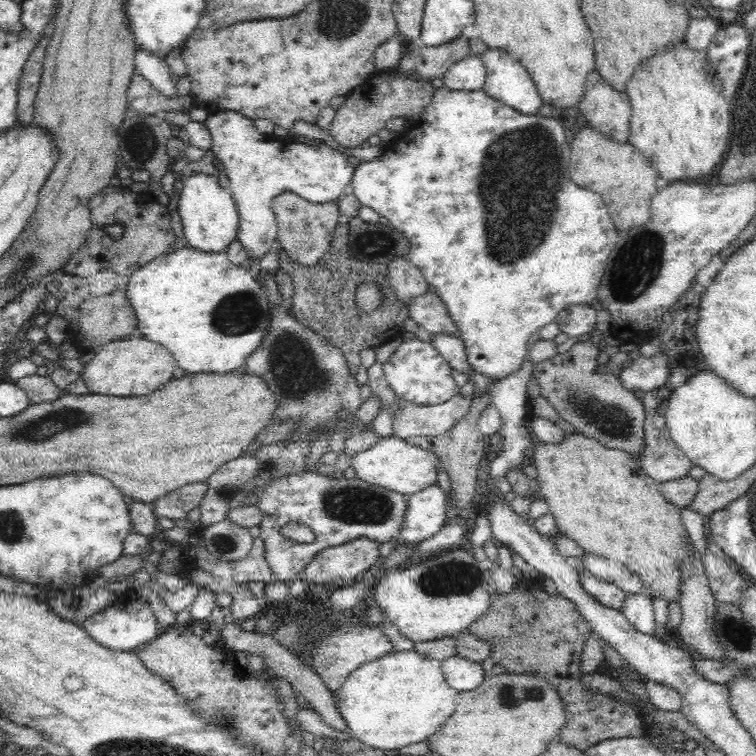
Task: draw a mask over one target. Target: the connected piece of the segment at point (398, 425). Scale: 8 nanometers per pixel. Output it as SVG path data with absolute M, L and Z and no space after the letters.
M460 392L434 406L418 406L401 401L393 416L393 435L406 440L413 436L443 435L463 420L473 400L472 395Z

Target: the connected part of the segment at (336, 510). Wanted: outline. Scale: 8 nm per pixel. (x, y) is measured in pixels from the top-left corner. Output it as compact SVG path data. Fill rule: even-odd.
M302 471L273 480L256 492L260 501L257 507L263 512L259 524L264 540L268 567L274 573L274 581L283 583L292 580L320 552L326 548L347 544L360 538L372 540L378 545L395 539L398 542L402 532L408 496L387 488L368 484L358 477L330 479L321 473ZM288 522L302 522L314 533L316 540L299 544L282 536L280 530Z

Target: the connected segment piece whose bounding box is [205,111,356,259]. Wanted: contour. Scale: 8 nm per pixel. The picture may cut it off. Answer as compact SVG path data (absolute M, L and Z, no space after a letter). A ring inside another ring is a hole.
M220 111L216 114L209 114L208 118L205 120L206 126L208 126L208 131L212 134L212 146L211 151L217 158L220 160L220 166L223 172L225 172L226 176L230 181L230 192L232 199L234 200L234 204L236 205L236 210L238 211L238 230L237 237L240 239L242 246L248 251L249 258L260 258L262 254L266 250L270 250L270 246L274 244L274 240L277 240L277 222L275 221L275 212L273 211L273 202L278 198L278 196L284 196L284 194L296 194L300 199L312 203L312 204L326 204L337 202L340 198L344 196L344 188L351 182L350 176L352 173L356 171L356 169L352 169L350 165L350 160L348 157L345 157L342 153L336 150L330 149L326 145L320 144L318 146L311 146L307 143L300 143L295 140L279 140L278 138L273 138L272 136L268 137L266 135L261 134L254 126L253 120L239 114L238 112L232 111Z

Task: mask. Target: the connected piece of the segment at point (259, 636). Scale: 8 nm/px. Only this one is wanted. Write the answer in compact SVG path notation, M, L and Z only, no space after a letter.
M233 622L225 626L223 634L225 636L227 648L232 649L235 652L250 653L262 657L269 668L269 672L288 680L295 688L297 694L304 696L304 698L310 702L310 708L322 718L324 723L328 724L330 728L338 732L350 734L348 723L344 720L344 717L337 707L335 693L331 692L324 684L324 681L320 679L320 676L315 674L312 668L306 666L301 659L287 648L284 648L280 643L276 642L271 633L264 634L256 631L244 631L244 629L240 628L239 623Z

